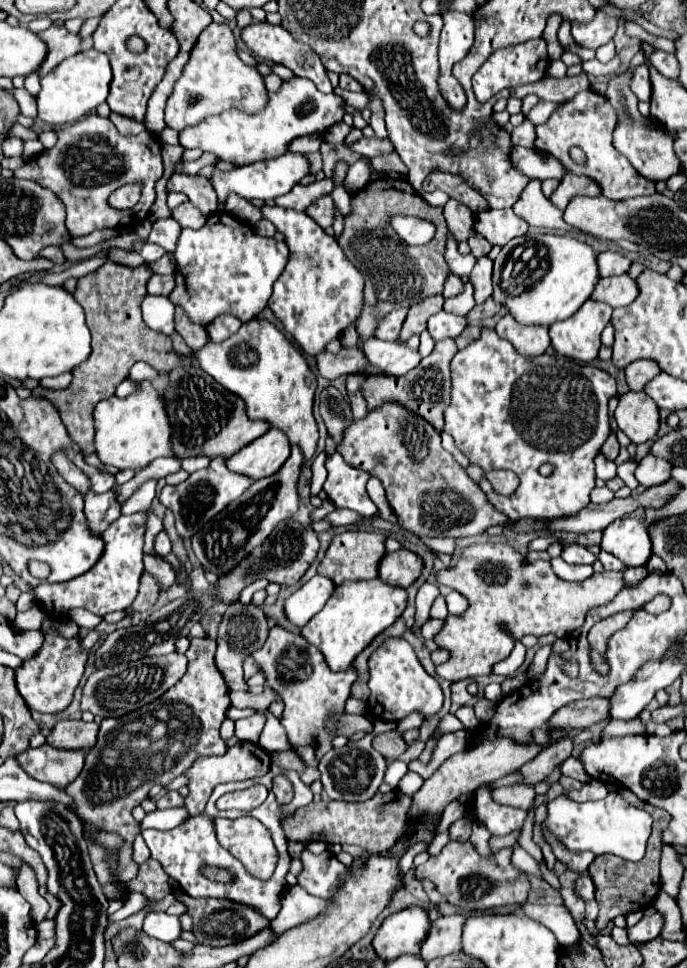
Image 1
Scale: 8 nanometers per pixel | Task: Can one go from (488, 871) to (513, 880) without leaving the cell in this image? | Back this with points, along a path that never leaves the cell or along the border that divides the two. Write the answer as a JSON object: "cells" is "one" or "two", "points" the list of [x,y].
{"cells":"one","points":[[501,876]]}

